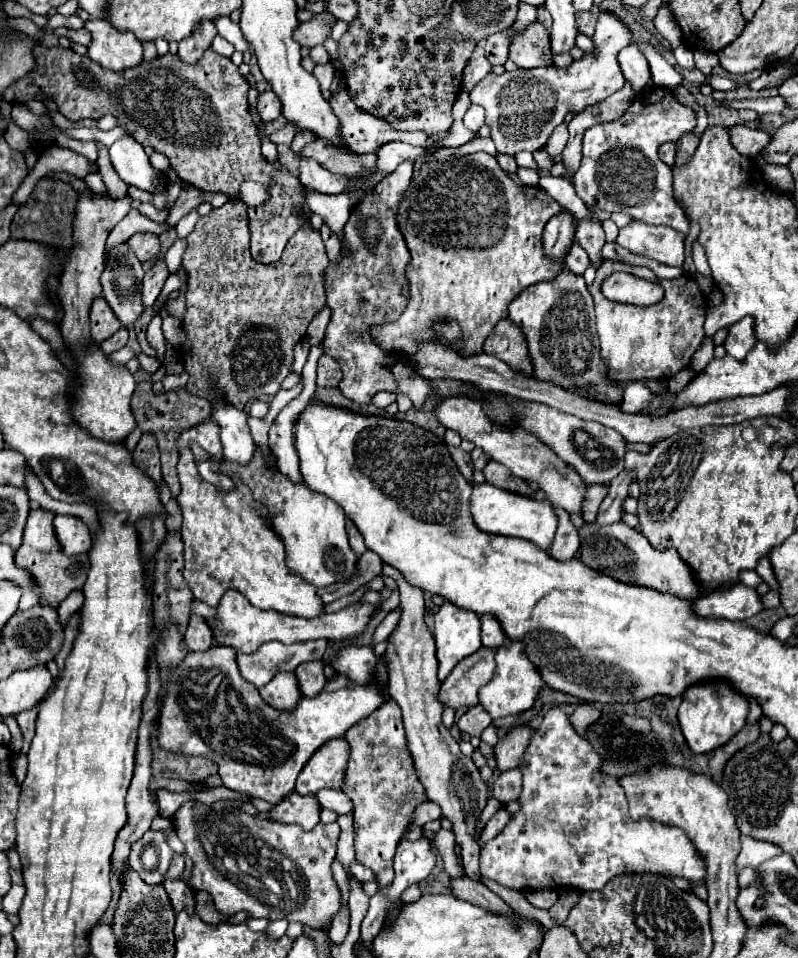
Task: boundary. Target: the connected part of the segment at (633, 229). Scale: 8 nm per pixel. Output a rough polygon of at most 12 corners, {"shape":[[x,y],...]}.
{"shape":[[634,220],[616,242],[666,266],[684,262],[684,234]]}

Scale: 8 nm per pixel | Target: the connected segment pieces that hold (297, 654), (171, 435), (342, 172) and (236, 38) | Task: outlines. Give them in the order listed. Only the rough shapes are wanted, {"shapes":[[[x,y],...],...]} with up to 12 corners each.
{"shapes":[[[268,642],[238,654],[240,674],[264,686],[276,672],[322,660],[328,642]],[[140,382],[130,410],[158,438],[162,476],[176,498],[178,438],[210,418],[184,388],[156,396]],[[320,140],[300,156],[338,176],[376,170],[376,154],[356,154]],[[228,16],[213,22],[218,34],[236,50],[248,52],[242,30]]]}

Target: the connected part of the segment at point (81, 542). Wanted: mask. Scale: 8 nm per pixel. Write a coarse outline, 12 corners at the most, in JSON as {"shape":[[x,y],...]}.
{"shape":[[78,516],[54,518],[64,554],[92,548],[88,526]]}

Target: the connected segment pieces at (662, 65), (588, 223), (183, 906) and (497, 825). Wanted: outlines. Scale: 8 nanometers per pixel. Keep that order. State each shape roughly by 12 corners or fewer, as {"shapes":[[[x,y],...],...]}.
{"shapes":[[[638,40],[648,58],[652,82],[674,90],[682,74],[660,56],[650,42]],[[596,218],[578,220],[574,240],[598,268],[604,230]],[[166,880],[164,888],[176,912],[194,912],[194,892],[182,880]],[[500,808],[484,827],[481,847],[498,835],[511,819]]]}

